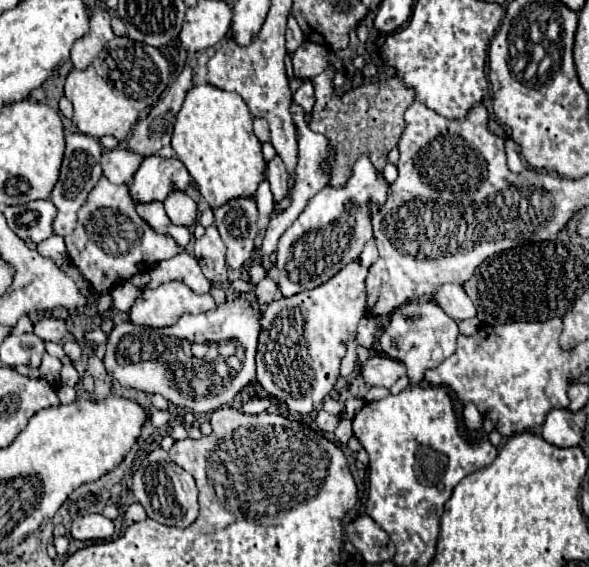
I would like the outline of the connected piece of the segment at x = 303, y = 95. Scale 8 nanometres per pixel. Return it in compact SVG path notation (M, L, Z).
M306 82L302 88L298 88L298 92L294 94L294 102L298 102L306 114L312 112L312 106L314 106L314 88L310 82Z

